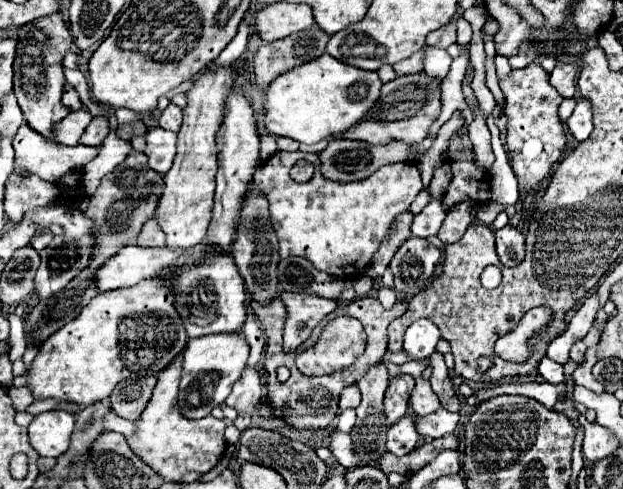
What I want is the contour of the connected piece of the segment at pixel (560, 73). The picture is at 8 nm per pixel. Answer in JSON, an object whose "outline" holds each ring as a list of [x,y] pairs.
{"outline":[[[558,63],[558,67],[552,71],[552,87],[564,97],[572,99],[576,95],[576,75],[578,75],[578,65],[564,65]]]}

